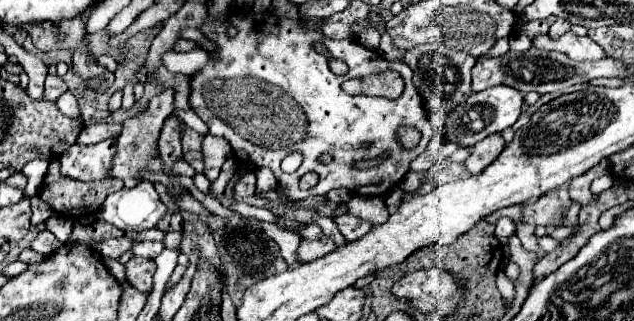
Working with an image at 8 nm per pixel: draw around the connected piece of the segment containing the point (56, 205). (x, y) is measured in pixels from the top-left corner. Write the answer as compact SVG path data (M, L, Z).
M53 159L49 171L43 179L39 197L57 213L79 217L97 213L107 195L123 189L121 179L103 179L103 181L77 181L67 179L59 173L59 161Z

